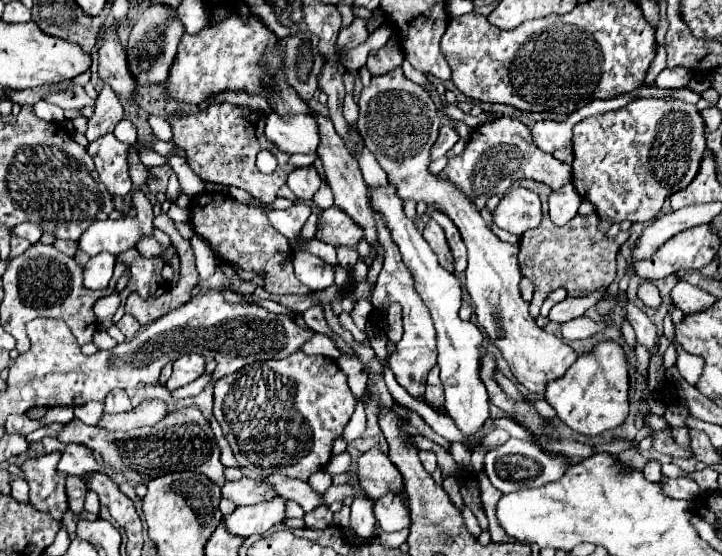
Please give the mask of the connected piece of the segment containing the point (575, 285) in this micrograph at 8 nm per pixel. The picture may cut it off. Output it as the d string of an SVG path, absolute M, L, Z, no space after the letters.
M520 181L522 187L532 189L542 199L542 221L540 227L526 231L520 241L520 269L534 283L534 297L530 301L530 315L536 319L542 303L556 287L566 287L570 297L586 297L596 289L608 287L616 277L616 253L628 239L626 231L620 231L616 239L608 239L598 231L594 215L576 215L570 223L558 227L548 217L548 197L552 189L536 181Z

